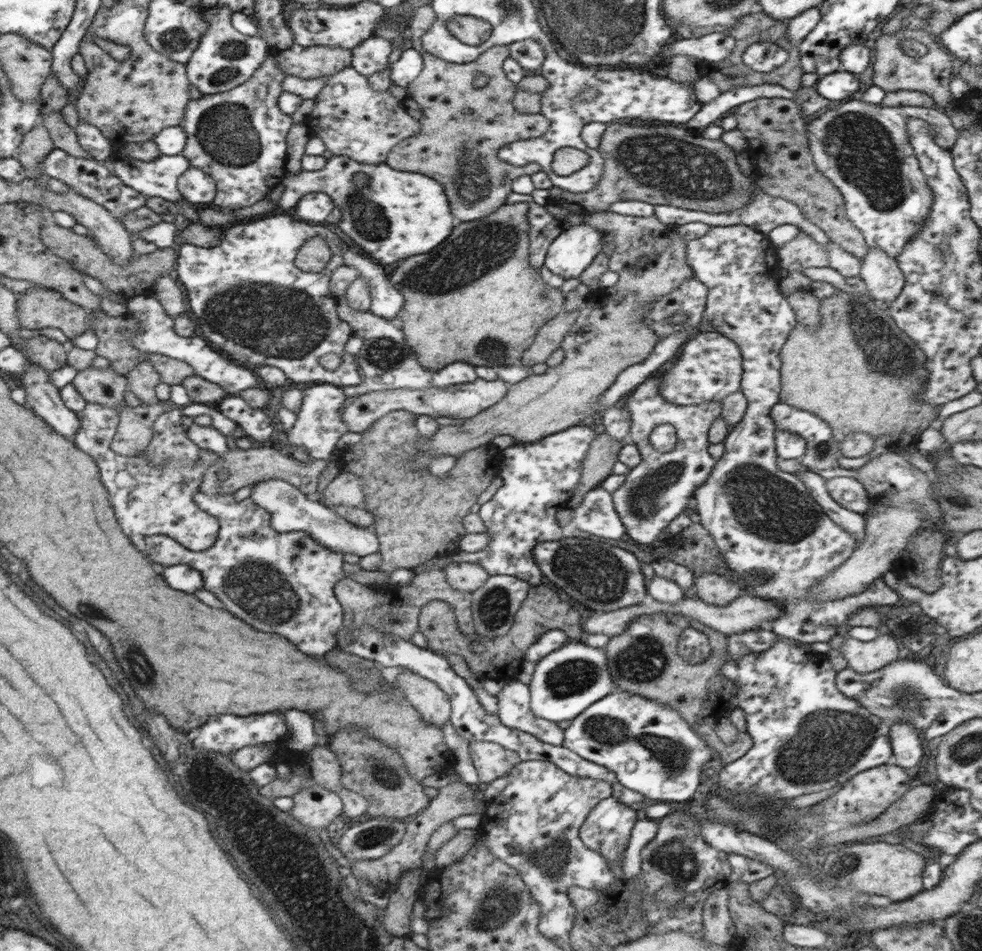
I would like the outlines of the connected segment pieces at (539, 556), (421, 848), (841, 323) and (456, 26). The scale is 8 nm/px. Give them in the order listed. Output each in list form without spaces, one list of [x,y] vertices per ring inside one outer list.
[[[573,536],[542,541],[532,549],[532,554],[542,574],[560,587],[568,600],[572,596],[586,608],[598,610],[598,614],[636,606],[643,602],[646,595],[648,582],[636,555],[600,539],[594,541]]]
[[[450,781],[448,785],[439,788],[438,795],[431,799],[426,809],[416,815],[414,820],[406,824],[405,835],[402,837],[400,843],[398,843],[388,854],[372,860],[359,860],[354,861],[354,864],[350,867],[352,874],[356,876],[357,880],[360,878],[366,878],[368,883],[374,886],[374,888],[380,888],[379,892],[386,892],[386,888],[398,884],[400,877],[406,872],[419,869],[422,867],[422,859],[427,850],[428,842],[432,836],[432,833],[445,823],[446,821],[452,821],[457,816],[462,814],[480,814],[485,812],[485,803],[478,803],[476,801],[476,788],[470,786],[464,781]]]
[[[840,290],[834,293],[834,295],[821,299],[820,318],[822,318],[822,321],[814,329],[806,327],[802,323],[797,323],[796,327],[790,331],[790,336],[780,350],[781,394],[779,402],[815,414],[818,418],[824,420],[824,422],[830,425],[832,435],[834,435],[834,439],[838,442],[842,442],[842,440],[846,439],[846,435],[850,435],[850,433],[868,433],[874,438],[883,434],[890,434],[890,446],[892,449],[894,447],[902,448],[910,446],[910,444],[916,444],[920,438],[920,434],[939,414],[938,408],[928,407],[922,400],[916,398],[916,396],[919,396],[923,392],[923,387],[926,385],[926,381],[928,381],[928,373],[930,373],[926,370],[926,356],[923,350],[912,338],[896,326],[886,307],[877,303],[868,293],[866,295],[855,295],[854,293]]]
[[[468,15],[452,17],[450,21],[446,21],[446,28],[460,42],[469,45],[480,45],[486,42],[491,35],[491,26],[488,21]]]

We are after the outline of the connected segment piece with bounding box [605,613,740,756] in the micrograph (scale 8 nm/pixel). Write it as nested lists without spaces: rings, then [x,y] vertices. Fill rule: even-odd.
[[[669,613],[645,615],[635,619],[623,634],[610,638],[605,647],[607,666],[616,683],[616,690],[640,694],[676,709],[690,728],[712,747],[717,756],[721,756],[730,753],[730,749],[716,735],[716,722],[708,722],[706,718],[710,714],[712,720],[719,720],[714,716],[714,700],[722,700],[724,692],[721,667],[728,662],[740,660],[729,656],[728,638],[726,634],[718,633],[700,622],[686,619],[681,615]],[[688,628],[702,632],[709,640],[711,652],[707,660],[701,664],[689,664],[678,655],[678,640],[682,632]],[[688,702],[692,702],[694,706],[690,706]]]

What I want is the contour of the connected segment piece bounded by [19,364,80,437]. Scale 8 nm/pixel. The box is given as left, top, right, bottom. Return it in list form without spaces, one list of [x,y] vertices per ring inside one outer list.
[[[36,364],[26,367],[20,386],[26,391],[28,406],[58,430],[58,434],[74,437],[80,429],[80,418],[62,401],[59,389],[50,381],[49,372]]]

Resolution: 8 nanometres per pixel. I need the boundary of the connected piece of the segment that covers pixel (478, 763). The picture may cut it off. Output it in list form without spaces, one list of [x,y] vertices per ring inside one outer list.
[[[469,742],[469,754],[480,783],[491,783],[496,778],[505,776],[520,762],[516,752],[498,743]]]

